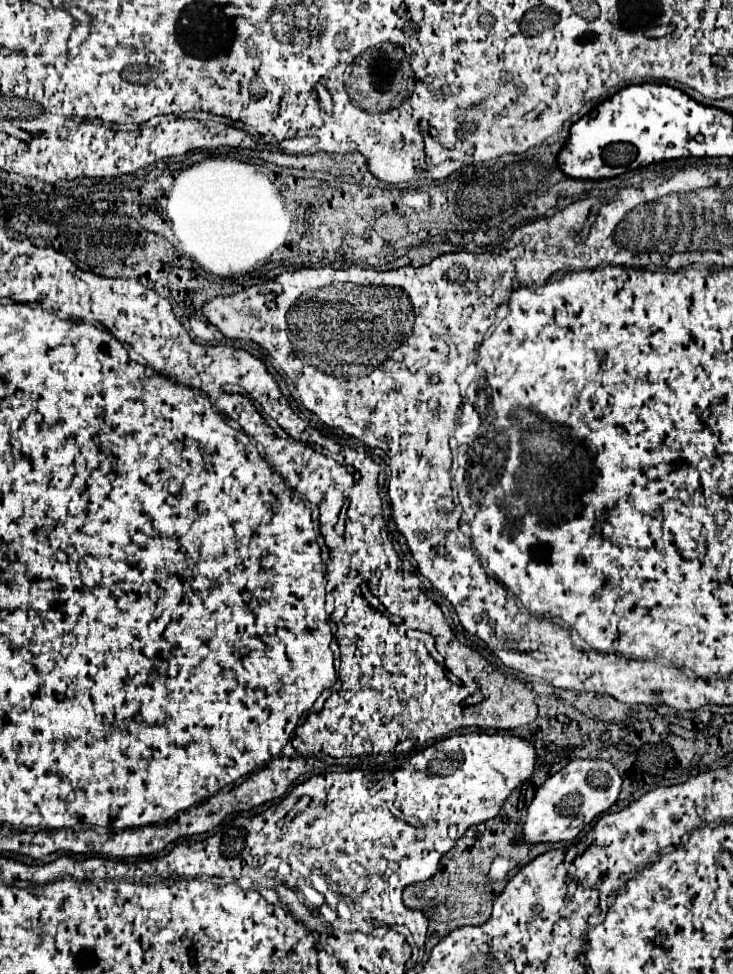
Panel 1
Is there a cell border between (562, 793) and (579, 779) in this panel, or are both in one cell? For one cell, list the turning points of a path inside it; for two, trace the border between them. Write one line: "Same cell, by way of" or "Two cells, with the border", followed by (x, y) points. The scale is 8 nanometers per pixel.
Same cell, by way of (570, 786)

